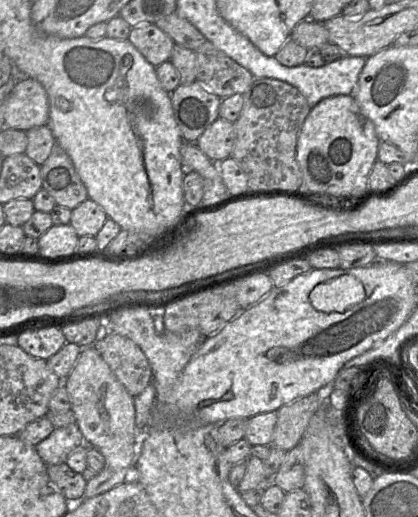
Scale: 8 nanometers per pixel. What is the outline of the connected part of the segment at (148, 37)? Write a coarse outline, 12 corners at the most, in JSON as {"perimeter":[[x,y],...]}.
{"perimeter":[[155,24],[128,40],[154,67],[169,61],[173,40]]}

